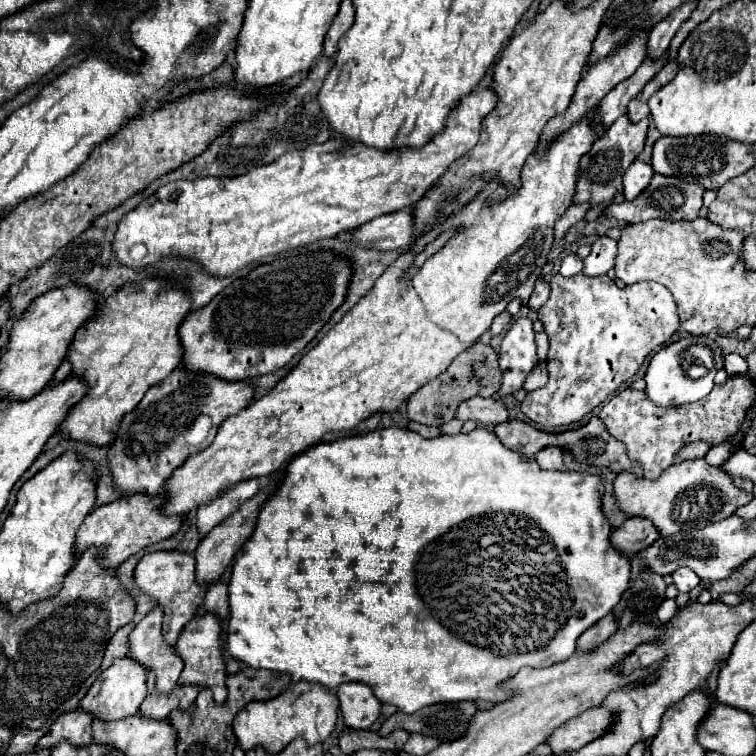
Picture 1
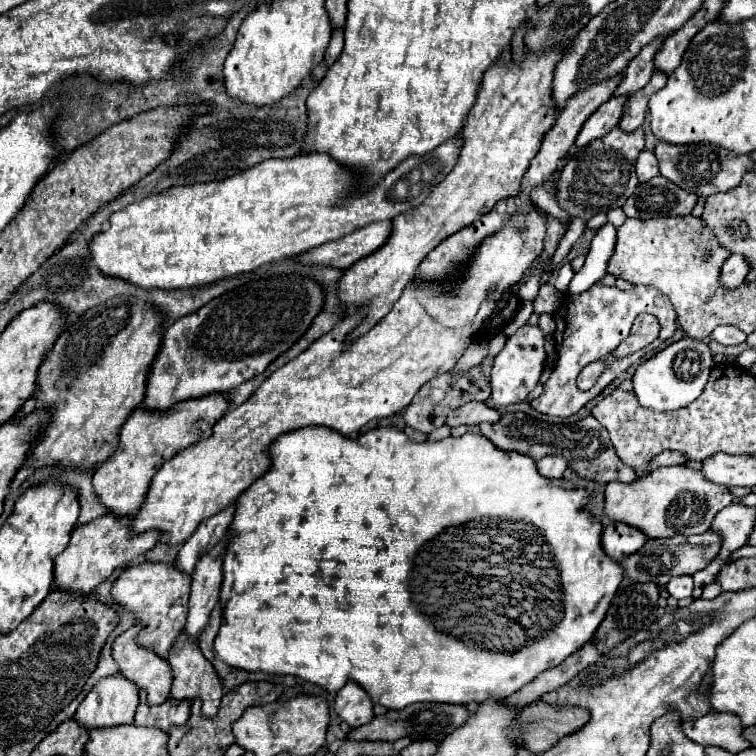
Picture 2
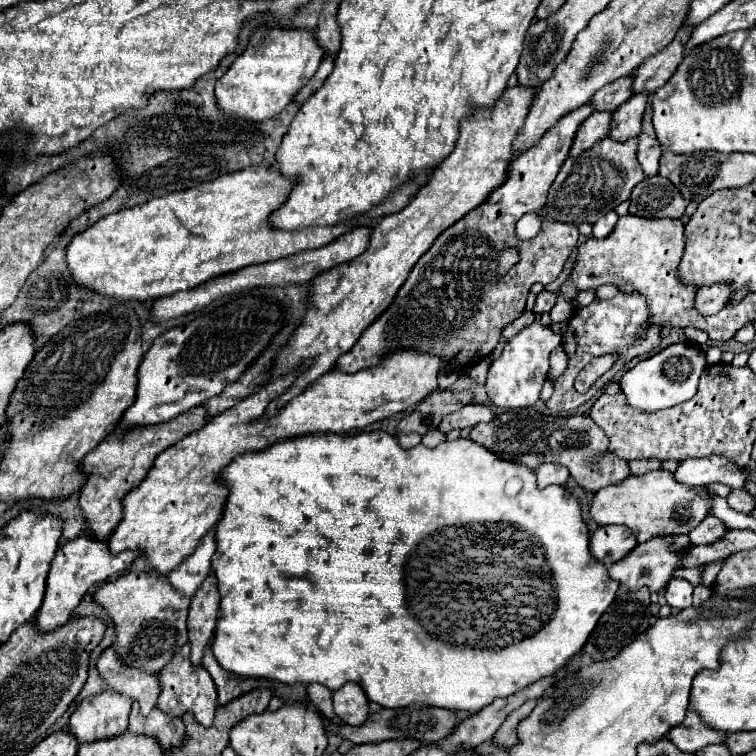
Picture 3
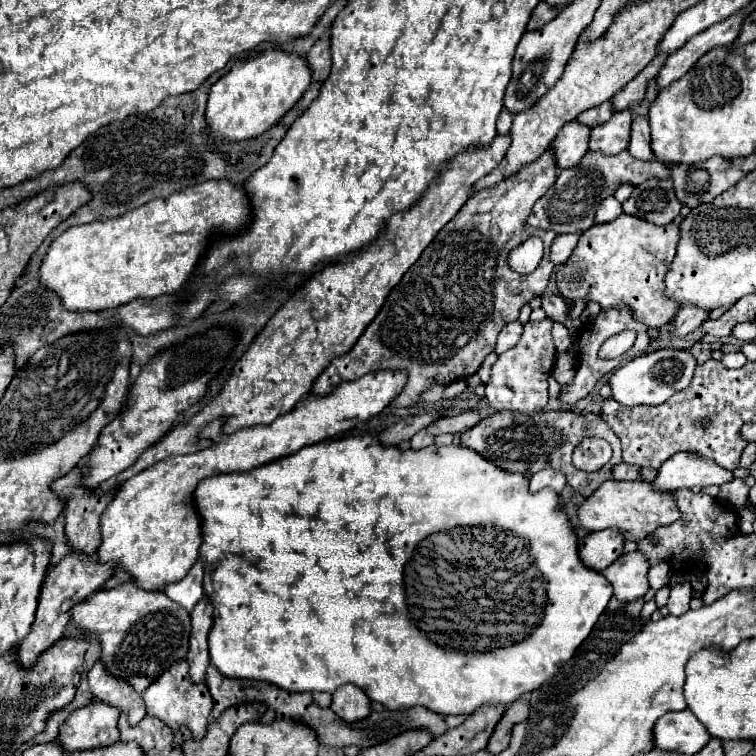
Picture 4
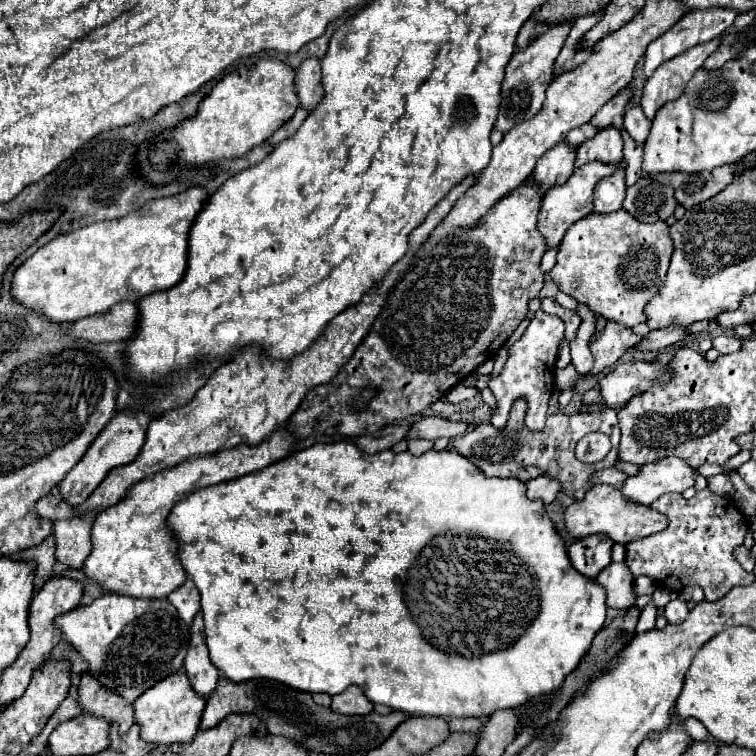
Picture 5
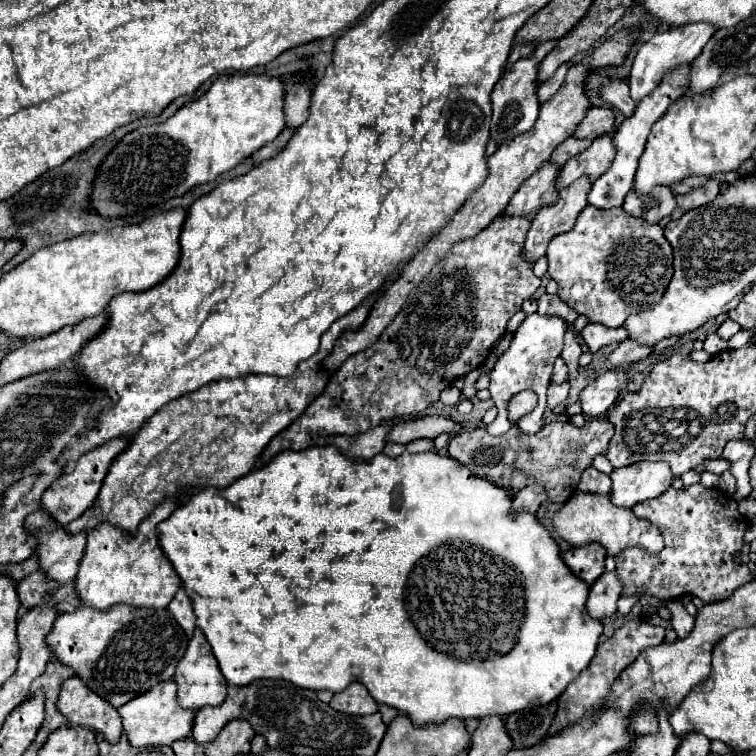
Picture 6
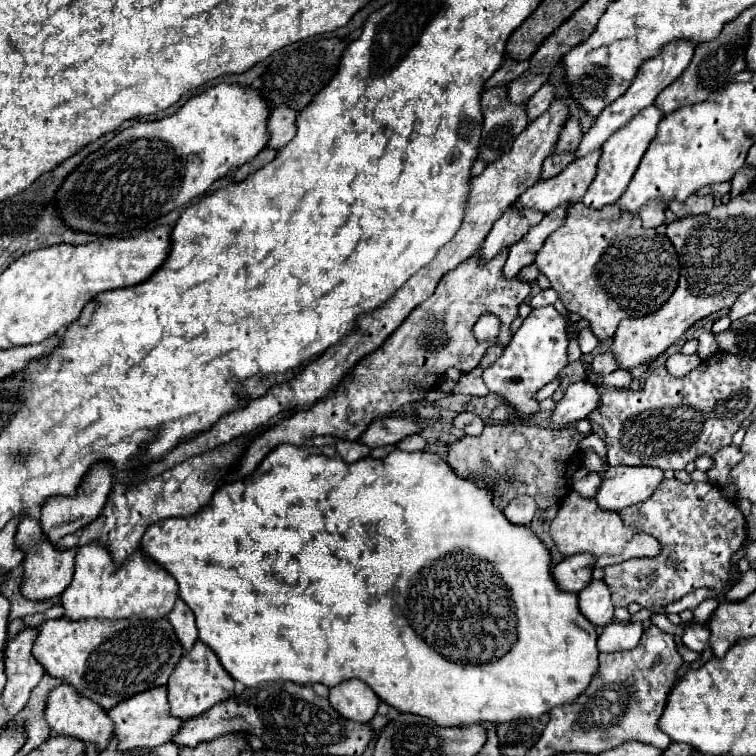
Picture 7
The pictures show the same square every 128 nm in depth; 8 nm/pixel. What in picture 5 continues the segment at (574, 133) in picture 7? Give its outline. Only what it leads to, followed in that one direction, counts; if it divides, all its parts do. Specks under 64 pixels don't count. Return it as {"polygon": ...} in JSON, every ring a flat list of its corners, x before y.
{"polygon":[[630,88,620,90,612,100,608,100,608,102,598,110,598,114,592,118,592,124,594,124,598,130,602,130,602,128,606,128,606,126,616,126,616,128,622,132,624,142,628,142,630,136,628,136,628,132,626,132,624,126,622,126,622,116,624,116,624,108,626,108,626,104,630,102,630,98,632,98,632,90,630,90]]}

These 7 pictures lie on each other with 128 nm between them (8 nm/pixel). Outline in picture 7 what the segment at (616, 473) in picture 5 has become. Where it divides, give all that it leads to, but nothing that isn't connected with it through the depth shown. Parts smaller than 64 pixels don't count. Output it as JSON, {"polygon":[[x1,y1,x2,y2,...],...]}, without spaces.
{"polygon":[[582,466,572,478,572,488,576,492,580,492,584,498,594,498,596,496,596,488,600,488,600,480,602,480,600,474,590,472,588,468]]}

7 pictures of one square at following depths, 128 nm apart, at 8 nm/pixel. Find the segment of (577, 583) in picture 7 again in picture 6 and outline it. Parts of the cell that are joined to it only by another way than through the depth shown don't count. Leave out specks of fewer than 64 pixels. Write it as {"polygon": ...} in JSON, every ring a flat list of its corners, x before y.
{"polygon":[[586,544,584,548,570,548,562,554,568,568,586,584,592,584,604,572,606,552,600,544]]}

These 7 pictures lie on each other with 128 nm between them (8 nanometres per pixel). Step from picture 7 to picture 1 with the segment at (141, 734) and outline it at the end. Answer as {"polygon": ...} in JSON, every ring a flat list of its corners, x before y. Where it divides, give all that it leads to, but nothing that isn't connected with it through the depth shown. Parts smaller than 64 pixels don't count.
{"polygon":[[204,612,200,616,196,616,194,620,190,620,178,642,176,642,176,650,184,660,184,670,182,676,178,680,178,684,198,684,200,688,210,688,214,694,216,704,224,704,226,700,226,662,222,656,222,624,220,618,212,612]]}

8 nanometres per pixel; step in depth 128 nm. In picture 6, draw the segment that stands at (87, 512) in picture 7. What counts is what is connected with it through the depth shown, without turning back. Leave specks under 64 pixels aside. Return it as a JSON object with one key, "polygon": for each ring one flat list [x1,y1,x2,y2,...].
{"polygon":[[108,440,108,444,104,444,104,448,92,448,92,452,86,452,70,472,64,472,60,478,54,480,54,484,44,492,42,496,42,506,62,524,66,526,68,522,76,520,82,512,86,512,94,500,96,494,102,486,102,480,112,464,112,460,128,446,128,440]]}

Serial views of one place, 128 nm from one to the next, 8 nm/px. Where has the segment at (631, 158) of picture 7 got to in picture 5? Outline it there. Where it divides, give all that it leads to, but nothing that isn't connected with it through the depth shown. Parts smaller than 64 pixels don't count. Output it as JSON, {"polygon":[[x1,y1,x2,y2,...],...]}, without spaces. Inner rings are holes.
{"polygon":[[720,38,710,40,708,44,696,44,688,52,664,62,656,72,648,78,642,94,642,110,648,118,654,118,658,108,666,102,676,100,692,74,704,64,704,60,720,46],[624,170,614,172,612,176,600,180,594,190,594,212,596,214,610,214,622,208,622,200,626,196,624,184]]}

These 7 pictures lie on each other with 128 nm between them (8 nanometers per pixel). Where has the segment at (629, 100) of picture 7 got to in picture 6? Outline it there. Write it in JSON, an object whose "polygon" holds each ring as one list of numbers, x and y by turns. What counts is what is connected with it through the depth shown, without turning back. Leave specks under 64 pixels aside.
{"polygon":[[688,24,684,28,668,28,668,30,660,30,654,34,652,40,648,40,646,44,640,46,636,58,634,58,634,66,632,66,632,74,630,74,630,96,638,102,642,100,648,92,652,92,658,82,662,80,662,76,666,72,670,72,672,68,692,62,696,56,700,56,700,48,704,48,704,44,712,38,712,34,716,32,716,28,708,28,708,24]]}

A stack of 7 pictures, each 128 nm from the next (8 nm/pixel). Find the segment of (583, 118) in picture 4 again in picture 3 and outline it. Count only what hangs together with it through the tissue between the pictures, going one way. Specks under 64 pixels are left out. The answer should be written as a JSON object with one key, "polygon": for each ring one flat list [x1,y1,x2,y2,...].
{"polygon":[[626,76,624,80,618,80,614,84,604,86,592,100,596,110,616,110,620,104,624,104,628,98,632,98,632,76]]}

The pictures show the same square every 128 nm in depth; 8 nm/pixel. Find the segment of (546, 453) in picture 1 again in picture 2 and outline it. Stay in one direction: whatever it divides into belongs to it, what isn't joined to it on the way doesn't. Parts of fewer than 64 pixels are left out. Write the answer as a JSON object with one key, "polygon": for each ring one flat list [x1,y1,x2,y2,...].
{"polygon":[[544,456,542,460,536,462,538,464,538,470,544,478,548,480,558,480,562,478,564,470,566,470,566,460,562,456]]}

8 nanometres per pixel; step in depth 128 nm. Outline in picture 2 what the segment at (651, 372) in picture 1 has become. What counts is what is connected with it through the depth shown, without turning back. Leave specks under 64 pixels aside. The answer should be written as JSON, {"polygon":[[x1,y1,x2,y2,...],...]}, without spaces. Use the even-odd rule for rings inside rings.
{"polygon":[[682,338,680,342,674,342,674,344,666,346,664,350,660,350,650,360,646,360,646,362,642,362,638,366,638,370,636,370,634,378,632,378,634,394,638,396,638,402,644,408,650,408,650,410,668,412,668,410,684,408,702,394,702,390,704,390,704,386,708,382,712,366,714,366,714,360,712,360,712,352,710,352,706,342,692,340,692,338],[686,350,696,350,700,354,700,372,696,376,690,374,688,366,684,366]]}

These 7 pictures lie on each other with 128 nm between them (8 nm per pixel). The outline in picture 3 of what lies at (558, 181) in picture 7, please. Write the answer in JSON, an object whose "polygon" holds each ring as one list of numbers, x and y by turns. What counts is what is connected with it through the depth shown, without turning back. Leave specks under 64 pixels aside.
{"polygon":[[640,92,636,96,632,96,628,102,624,102,612,118,612,126,610,126,610,134,614,140,626,142,628,138,634,138,642,132,642,114,644,114,644,106,648,102,648,92]]}

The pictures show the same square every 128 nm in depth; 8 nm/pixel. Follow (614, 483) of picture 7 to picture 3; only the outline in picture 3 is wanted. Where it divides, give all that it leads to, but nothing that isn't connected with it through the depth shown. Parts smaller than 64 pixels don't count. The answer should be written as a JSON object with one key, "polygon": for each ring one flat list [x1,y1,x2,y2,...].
{"polygon":[[716,454,680,462,674,476,678,482,684,482,688,486,708,486,714,482,722,482,730,488,742,488,750,480,750,474,744,468]]}

